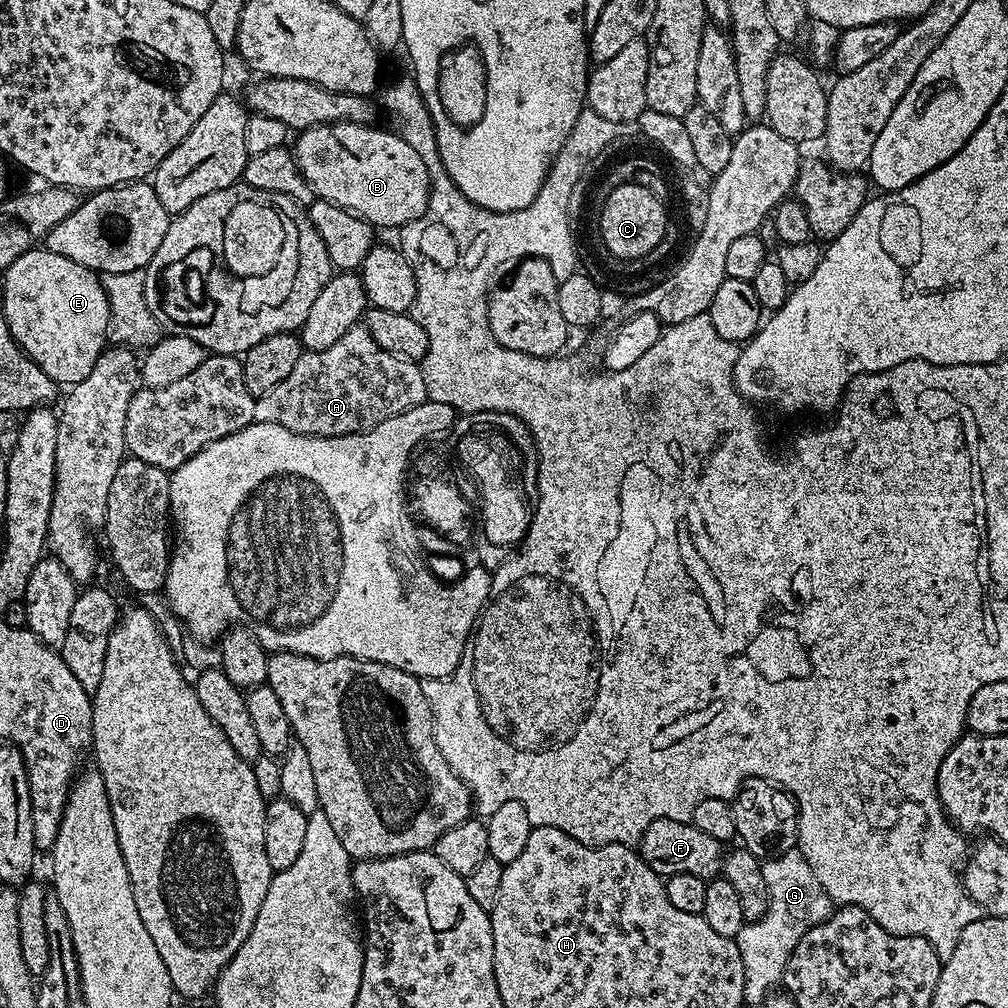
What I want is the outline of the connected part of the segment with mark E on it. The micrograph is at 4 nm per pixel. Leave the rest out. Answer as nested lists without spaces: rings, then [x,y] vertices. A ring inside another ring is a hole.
[[[37,246],[26,254],[14,258],[14,262],[10,262],[10,266],[3,269],[2,276],[4,276],[2,310],[6,314],[6,326],[16,339],[16,345],[25,356],[38,361],[40,369],[58,386],[71,386],[82,382],[82,378],[86,378],[86,374],[94,370],[94,362],[98,362],[101,352],[106,347],[108,303],[103,279],[86,266],[62,254],[54,254],[44,246]]]

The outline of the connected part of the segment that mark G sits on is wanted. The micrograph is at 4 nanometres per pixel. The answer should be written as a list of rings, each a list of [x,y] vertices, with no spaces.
[[[799,850],[765,859],[762,863],[762,878],[766,878],[768,908],[762,918],[745,922],[734,938],[738,954],[742,954],[744,999],[749,1005],[756,1006],[763,1005],[769,992],[783,981],[786,962],[790,962],[794,946],[802,942],[802,934],[821,924],[834,911],[832,900],[826,890],[822,890],[818,878],[814,878],[810,862],[806,862]]]

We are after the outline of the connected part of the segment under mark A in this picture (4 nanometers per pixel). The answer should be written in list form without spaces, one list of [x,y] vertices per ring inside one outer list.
[[[357,326],[346,330],[346,334],[342,334],[342,338],[338,338],[338,342],[327,350],[301,351],[298,363],[287,378],[282,378],[274,390],[256,397],[254,421],[274,422],[278,426],[286,426],[286,430],[294,430],[294,434],[341,436],[365,432],[368,428],[378,426],[378,422],[386,422],[386,418],[427,400],[428,391],[421,365],[415,360],[403,360],[392,352],[382,350],[382,346],[370,338],[367,328]]]

